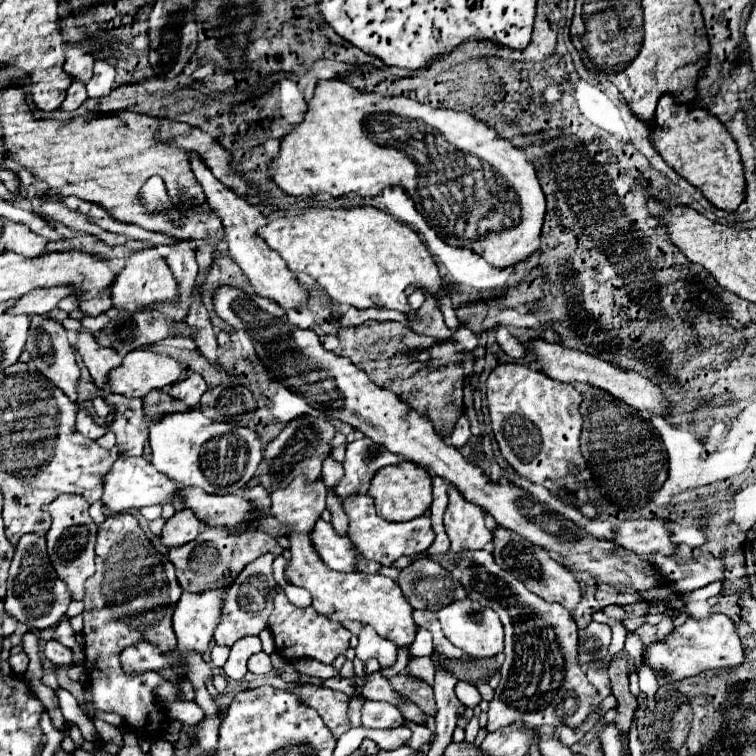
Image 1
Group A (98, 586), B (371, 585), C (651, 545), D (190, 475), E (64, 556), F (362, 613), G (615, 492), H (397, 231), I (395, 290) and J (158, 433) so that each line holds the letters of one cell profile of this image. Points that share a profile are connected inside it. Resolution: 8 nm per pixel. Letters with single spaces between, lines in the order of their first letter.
A
B F
C
D J
E
G
H I

